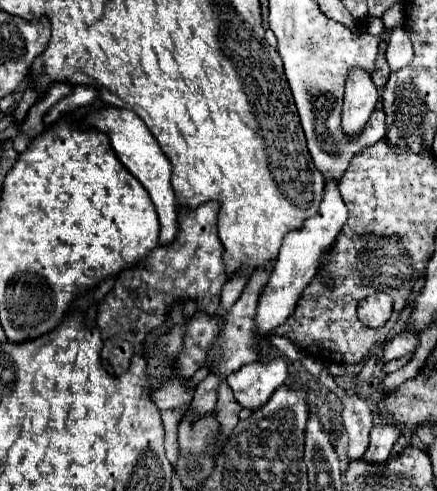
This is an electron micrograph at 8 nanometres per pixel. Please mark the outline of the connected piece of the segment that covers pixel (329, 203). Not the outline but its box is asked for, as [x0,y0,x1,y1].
[256,179,348,337]

